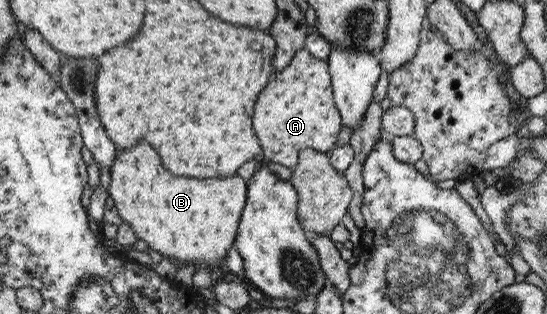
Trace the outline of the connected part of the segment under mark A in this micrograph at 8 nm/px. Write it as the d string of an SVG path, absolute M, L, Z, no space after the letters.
M304 47L296 51L285 69L276 72L254 103L252 131L262 149L259 161L265 163L272 161L293 168L298 161L298 150L310 147L325 153L334 146L340 127L340 115L332 101L327 63L312 56Z

